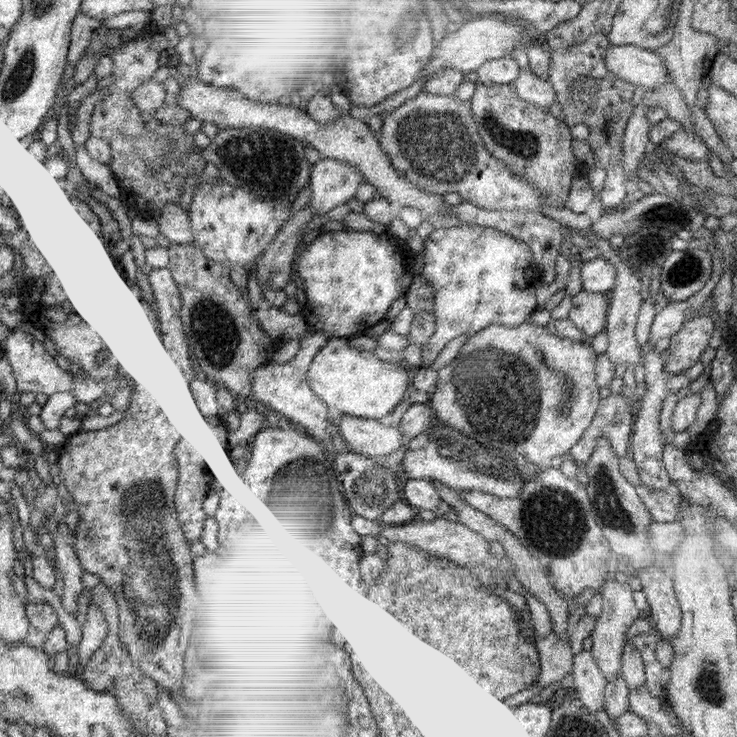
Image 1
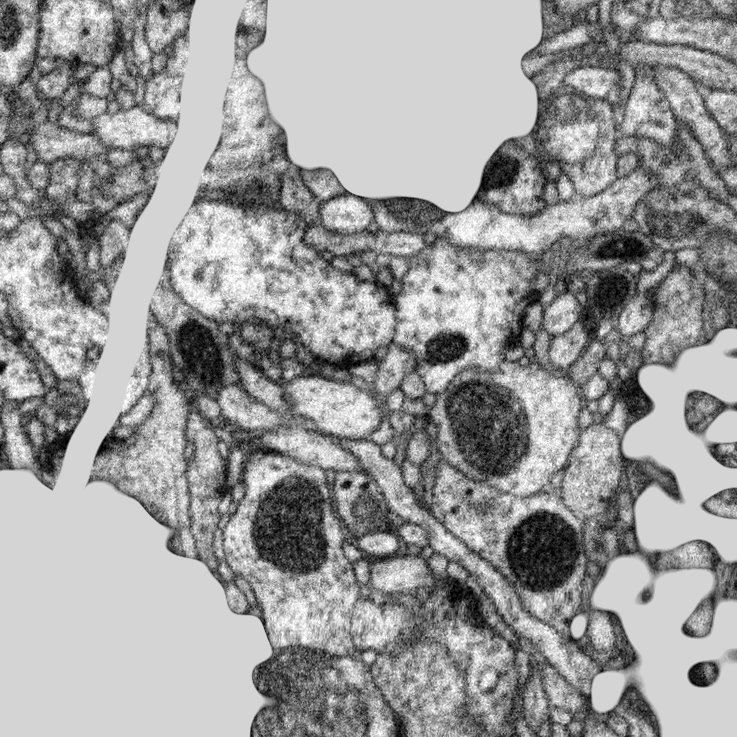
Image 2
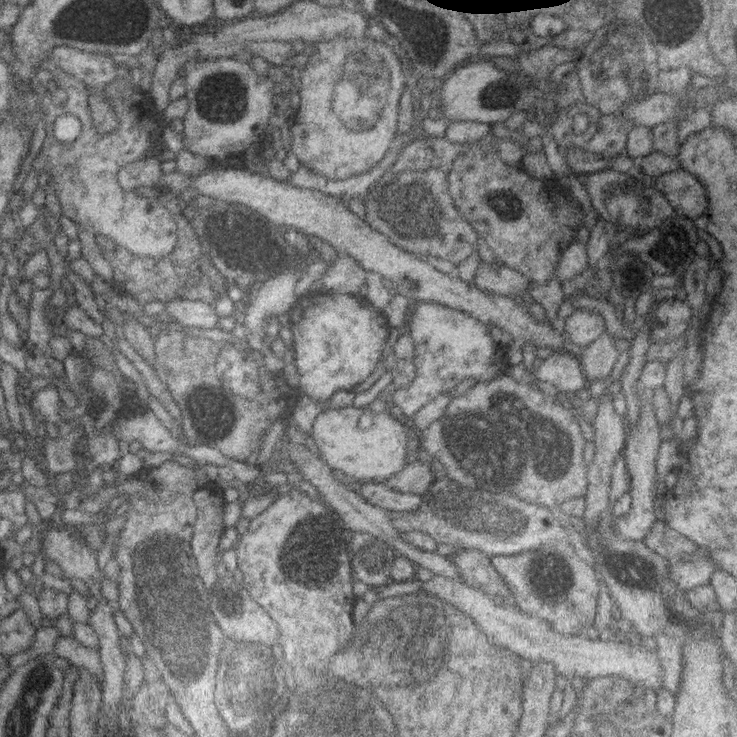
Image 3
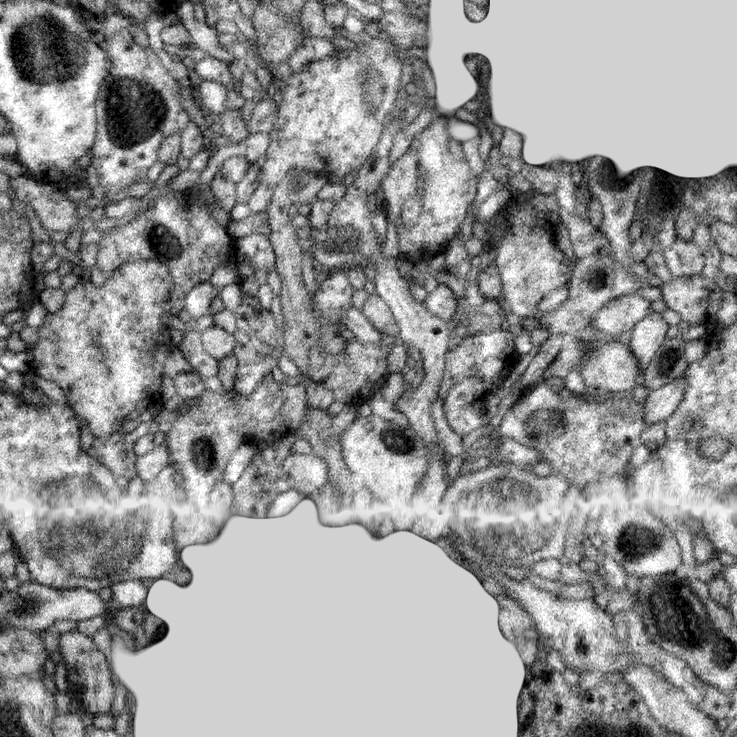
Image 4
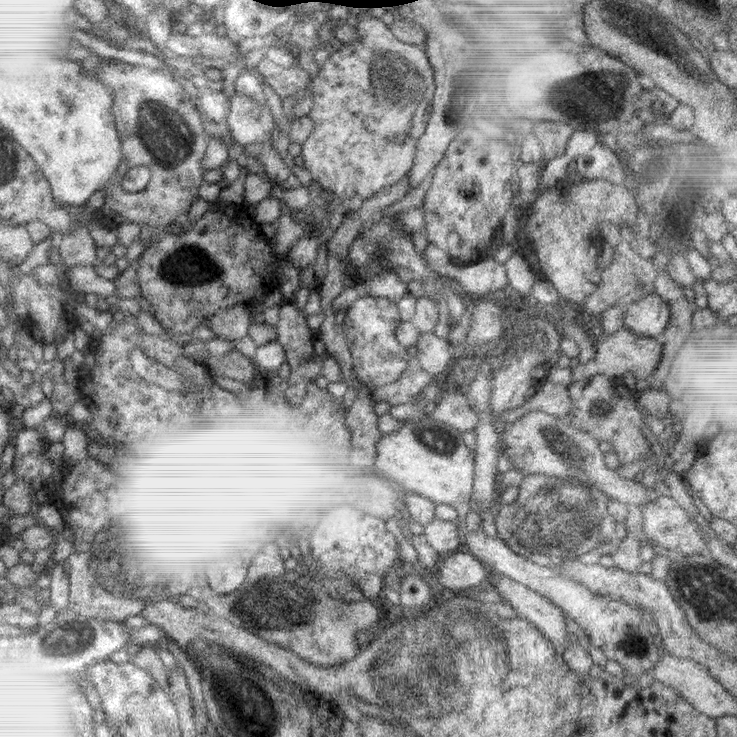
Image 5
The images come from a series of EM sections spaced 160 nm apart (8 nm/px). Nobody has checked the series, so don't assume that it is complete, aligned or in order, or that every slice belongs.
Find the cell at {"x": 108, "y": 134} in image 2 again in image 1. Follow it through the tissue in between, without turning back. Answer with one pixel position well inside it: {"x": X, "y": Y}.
{"x": 348, "y": 139}

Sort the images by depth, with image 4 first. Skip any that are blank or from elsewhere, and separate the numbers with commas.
4, 5, 3, 1, 2

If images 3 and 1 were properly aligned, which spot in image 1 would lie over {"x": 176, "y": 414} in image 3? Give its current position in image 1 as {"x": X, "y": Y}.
{"x": 188, "y": 344}

